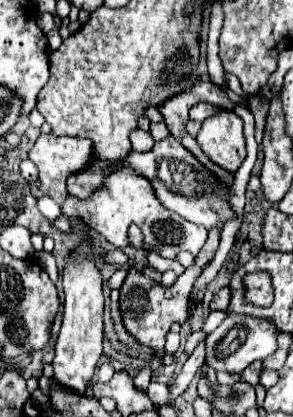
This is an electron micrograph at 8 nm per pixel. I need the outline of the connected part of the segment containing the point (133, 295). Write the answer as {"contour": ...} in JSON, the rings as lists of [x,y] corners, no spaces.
{"contour":[[[212,229],[208,233],[208,241],[202,247],[200,255],[196,257],[196,265],[186,269],[172,287],[162,287],[160,283],[154,283],[150,277],[142,275],[138,269],[130,267],[128,277],[122,285],[122,295],[120,295],[120,309],[122,309],[122,317],[124,317],[124,325],[126,329],[134,335],[134,339],[142,345],[148,345],[152,349],[156,349],[158,353],[164,351],[164,337],[170,331],[172,323],[184,323],[188,319],[188,299],[190,299],[190,291],[194,281],[198,279],[198,275],[202,273],[202,267],[206,263],[210,263],[214,259],[214,253],[218,249],[218,241],[220,241],[220,231]]]}

